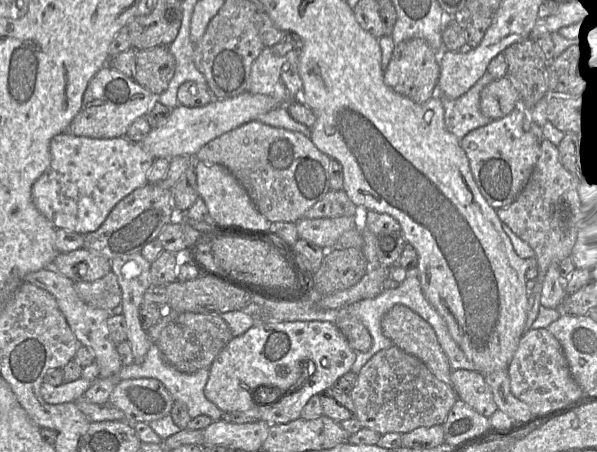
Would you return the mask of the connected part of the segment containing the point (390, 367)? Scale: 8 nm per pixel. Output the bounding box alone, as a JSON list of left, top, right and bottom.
[350,345,458,436]

